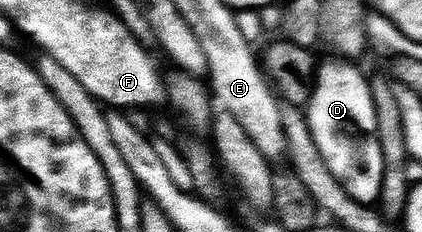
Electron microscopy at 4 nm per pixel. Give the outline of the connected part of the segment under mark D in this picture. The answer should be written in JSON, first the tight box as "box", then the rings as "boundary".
{"box":[308,61,385,205],"boundary":[[[338,61],[342,63],[326,63],[317,68],[316,71],[316,82],[314,84],[314,93],[310,97],[308,104],[308,120],[310,124],[310,131],[312,137],[315,139],[316,148],[319,149],[320,153],[323,155],[324,161],[327,163],[328,169],[332,173],[332,177],[336,179],[343,187],[344,190],[355,199],[356,202],[365,205],[374,205],[379,202],[381,197],[381,183],[382,178],[384,177],[385,165],[384,165],[384,153],[381,152],[380,137],[378,136],[377,131],[377,115],[376,115],[376,105],[373,103],[373,93],[371,91],[371,84],[368,82],[368,79],[361,75],[357,71],[357,66],[351,65],[346,61]]]}

